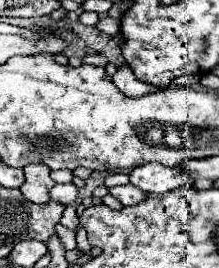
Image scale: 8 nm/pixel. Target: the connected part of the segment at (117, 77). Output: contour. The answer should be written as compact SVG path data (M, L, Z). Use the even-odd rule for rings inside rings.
M123 64L123 66L117 66L117 72L113 74L113 82L115 86L131 96L131 98L137 98L139 94L149 94L149 92L155 92L157 88L155 86L147 86L143 82L139 82L135 76L133 76L133 70L129 68L129 64Z

